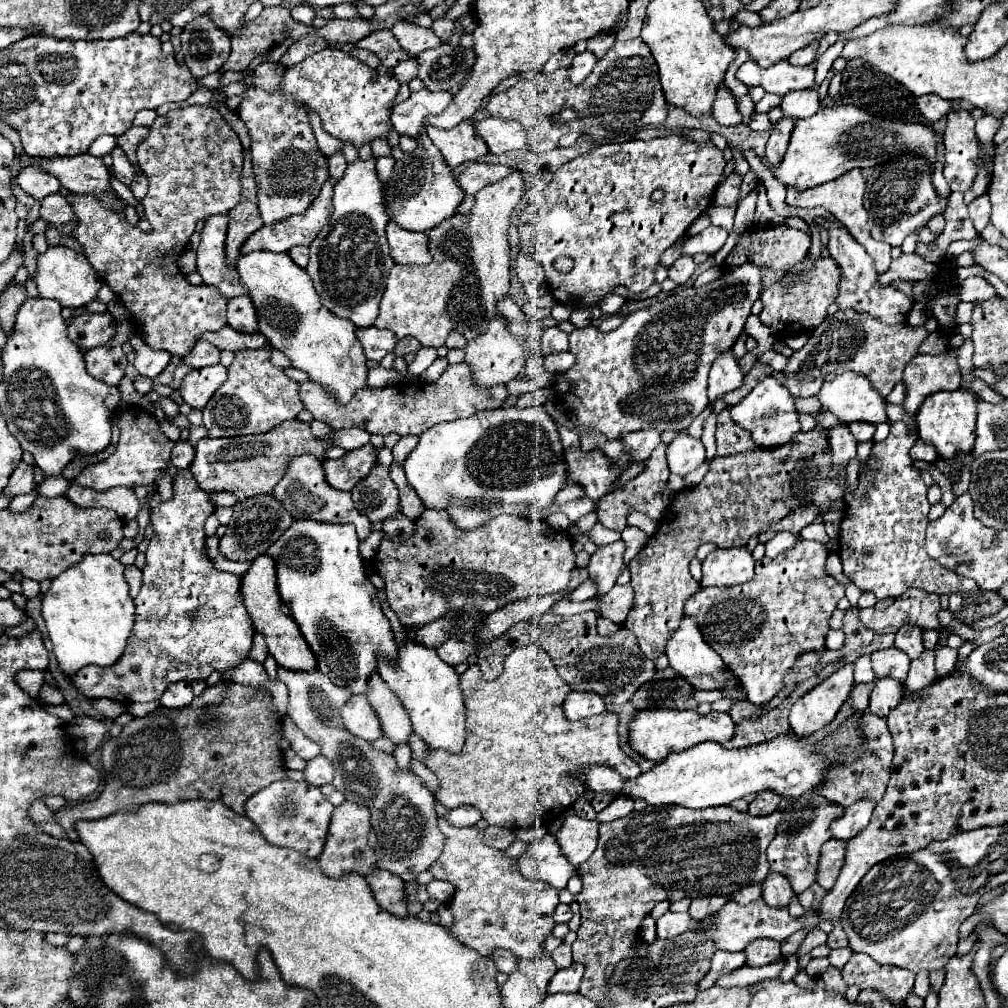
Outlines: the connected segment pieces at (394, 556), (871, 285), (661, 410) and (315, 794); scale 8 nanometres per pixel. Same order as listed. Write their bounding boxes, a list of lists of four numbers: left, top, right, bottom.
[[373,509,575,627],[827,223,913,325],[553,263,761,439],[245,779,333,859]]

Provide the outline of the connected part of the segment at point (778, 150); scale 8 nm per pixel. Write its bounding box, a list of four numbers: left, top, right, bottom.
[765,117,795,165]

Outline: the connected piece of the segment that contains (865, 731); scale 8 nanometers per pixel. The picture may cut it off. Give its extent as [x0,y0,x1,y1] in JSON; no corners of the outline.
[815,713,893,807]

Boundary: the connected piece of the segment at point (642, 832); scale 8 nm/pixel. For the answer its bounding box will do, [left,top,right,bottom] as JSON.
[573,807,783,1001]

